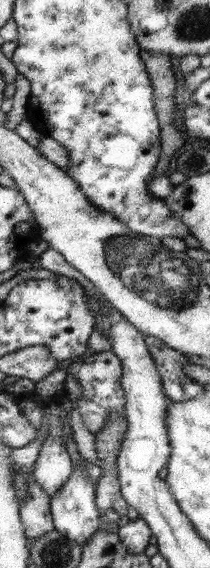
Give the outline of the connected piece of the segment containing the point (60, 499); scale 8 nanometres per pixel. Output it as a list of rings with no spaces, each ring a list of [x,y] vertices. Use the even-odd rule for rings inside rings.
[[[76,464],[72,476],[66,480],[66,484],[62,484],[56,496],[52,496],[49,502],[55,530],[68,540],[76,542],[78,546],[84,546],[88,540],[92,540],[94,532],[102,527],[103,522],[94,498],[96,493],[92,478],[86,474],[86,468]]]

